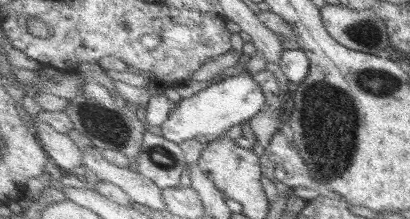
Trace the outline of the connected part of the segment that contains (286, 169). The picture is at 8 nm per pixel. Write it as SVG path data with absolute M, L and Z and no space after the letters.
M277 129L265 147L261 160L264 176L268 179L282 182L292 190L297 187L311 188L321 196L343 200L331 186L321 184L311 176L308 164L292 146L290 133L285 130Z

